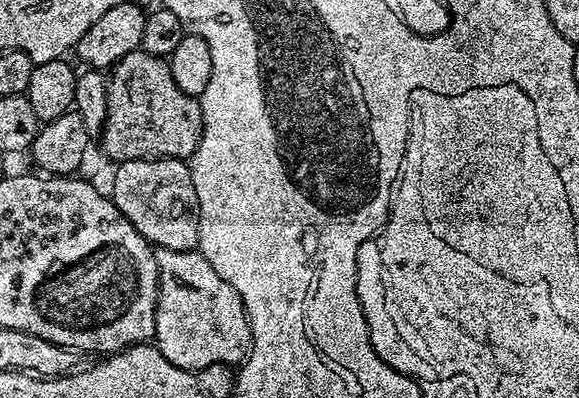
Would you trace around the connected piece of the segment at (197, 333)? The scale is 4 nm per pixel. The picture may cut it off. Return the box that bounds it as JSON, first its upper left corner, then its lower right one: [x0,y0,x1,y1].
[157,250,253,372]

